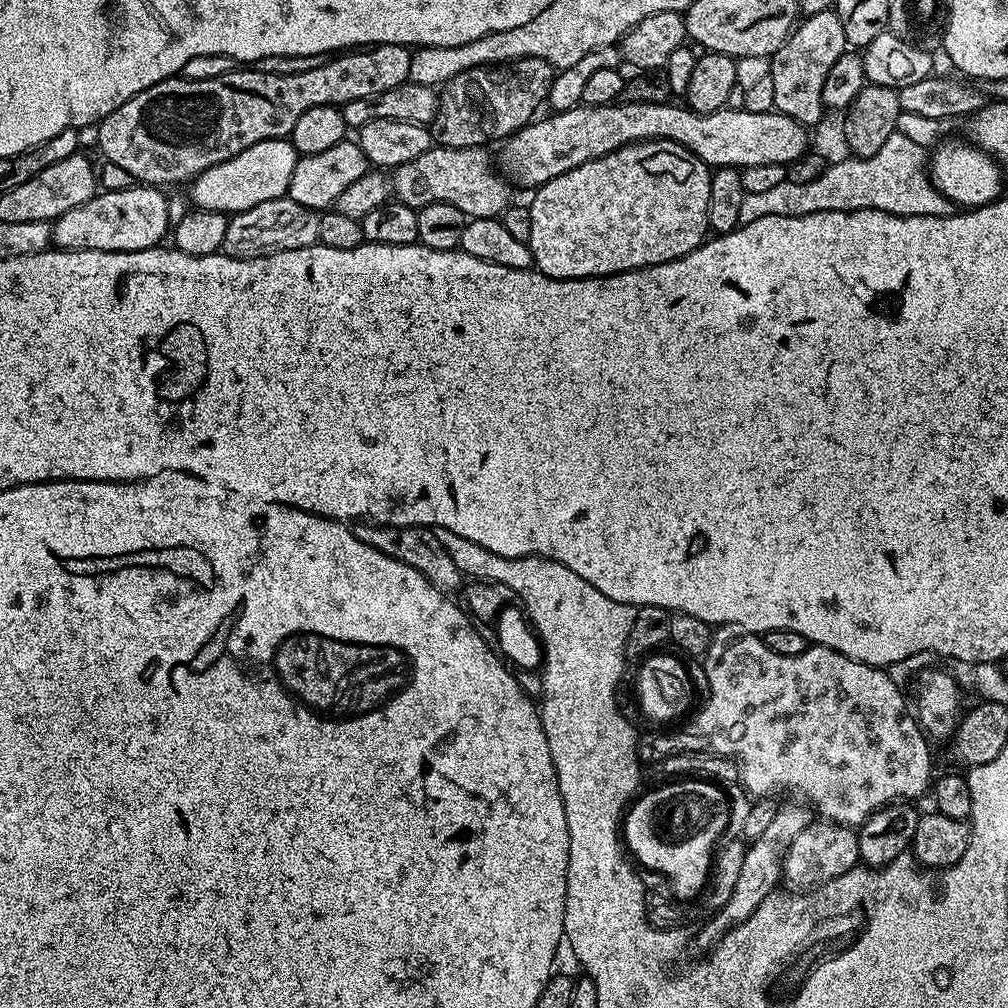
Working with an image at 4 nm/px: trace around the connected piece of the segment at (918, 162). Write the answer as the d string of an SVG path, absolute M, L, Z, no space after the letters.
M898 130L886 138L882 150L873 156L858 156L829 163L827 170L814 182L795 184L787 178L778 186L766 190L763 194L750 194L745 192L742 198L742 207L738 214L741 224L758 222L763 216L805 216L806 214L818 214L819 212L853 212L854 210L882 210L895 216L955 216L957 205L950 202L932 185L930 175L930 156L924 148L912 136L907 136L904 130Z

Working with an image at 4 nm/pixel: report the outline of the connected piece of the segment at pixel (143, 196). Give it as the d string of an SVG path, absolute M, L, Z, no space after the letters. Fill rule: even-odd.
M156 186L116 188L113 192L101 191L82 206L66 210L52 224L52 242L57 249L106 250L107 252L137 252L157 247L169 235L167 216L168 196Z

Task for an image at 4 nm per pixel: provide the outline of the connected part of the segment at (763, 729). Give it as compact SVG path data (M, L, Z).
M740 634L737 640L730 641L720 653L716 653L716 650L709 651L703 657L702 663L708 679L706 685L708 701L705 702L704 709L689 722L685 732L665 738L664 744L669 748L667 750L669 753L706 752L713 756L735 758L739 783L750 797L777 797L781 794L780 792L801 792L805 796L803 799L809 805L816 804L815 811L817 813L820 811L824 815L821 817L849 826L863 824L872 813L886 804L899 801L901 798L912 798L908 796L920 796L927 788L929 791L930 781L933 779L932 752L928 749L929 737L920 727L915 715L911 711L904 712L904 696L900 693L903 692L901 685L895 684L885 669L863 664L854 658L846 658L834 650L819 646L809 646L805 652L797 656L774 654L774 650L770 650L770 646L766 646L763 639L756 634Z

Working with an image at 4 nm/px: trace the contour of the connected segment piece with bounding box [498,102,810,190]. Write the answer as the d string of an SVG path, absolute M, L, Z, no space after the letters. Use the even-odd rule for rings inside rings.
M617 102L606 106L577 106L565 112L552 112L545 120L530 122L503 141L504 149L500 156L498 152L503 175L509 181L517 180L527 190L535 190L550 182L550 178L558 178L558 174L566 174L566 170L582 166L582 162L602 158L622 146L636 144L640 140L673 140L713 169L743 170L767 164L787 166L809 151L805 125L775 110L754 114L743 108L725 106L717 112L702 114L693 112L687 106L675 108L674 104Z

